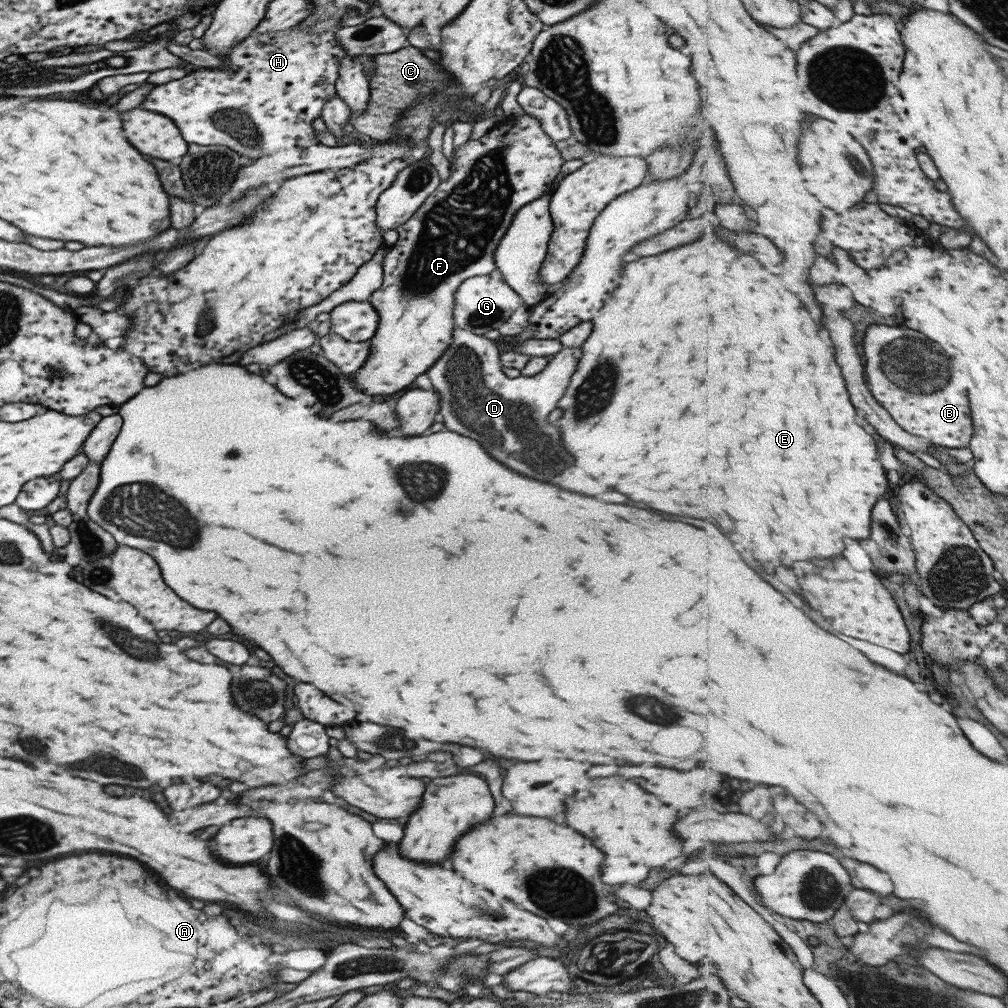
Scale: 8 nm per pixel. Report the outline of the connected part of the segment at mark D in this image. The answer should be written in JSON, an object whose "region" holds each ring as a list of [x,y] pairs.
{"region":[[[464,329],[453,331],[453,339],[444,354],[427,369],[433,388],[440,395],[439,419],[445,425],[445,430],[454,431],[464,436],[476,439],[489,455],[504,462],[512,470],[520,474],[528,474],[530,478],[540,478],[544,482],[552,482],[566,490],[584,492],[584,480],[574,468],[574,458],[562,446],[560,430],[555,423],[548,420],[548,415],[557,408],[558,401],[564,397],[566,388],[575,373],[578,361],[582,356],[581,346],[564,347],[558,354],[544,361],[545,367],[534,376],[510,378],[502,371],[499,362],[498,346],[484,335],[477,335]]]}

